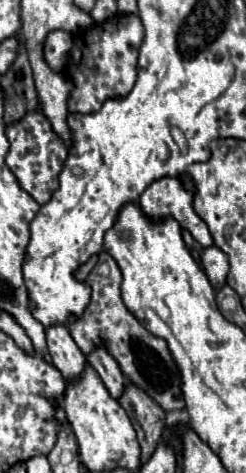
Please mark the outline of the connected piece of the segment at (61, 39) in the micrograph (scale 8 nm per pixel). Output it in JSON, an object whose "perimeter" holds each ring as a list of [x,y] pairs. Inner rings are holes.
{"perimeter":[[[51,31],[43,41],[43,57],[53,71],[63,71],[71,49],[71,33],[67,31]]]}

